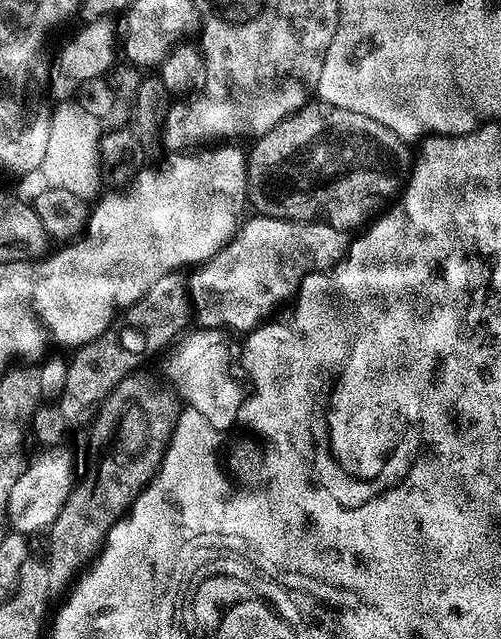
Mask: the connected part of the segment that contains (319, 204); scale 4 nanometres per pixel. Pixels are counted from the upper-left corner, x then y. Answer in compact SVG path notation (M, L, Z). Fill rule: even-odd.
M323 102L305 104L257 140L260 141L252 149L247 149L244 169L246 200L248 196L249 202L256 207L255 211L278 219L306 223L319 221L332 230L352 228L364 219L367 221L377 209L393 199L410 168L409 145L394 134L394 130L382 126L382 122L374 122L374 118Z

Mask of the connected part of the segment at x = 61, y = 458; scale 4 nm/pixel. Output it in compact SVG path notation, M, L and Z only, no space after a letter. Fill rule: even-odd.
M58 448L40 453L8 488L6 516L13 527L11 529L18 534L29 534L28 532L42 532L49 528L69 495L73 482L70 455L62 454Z

